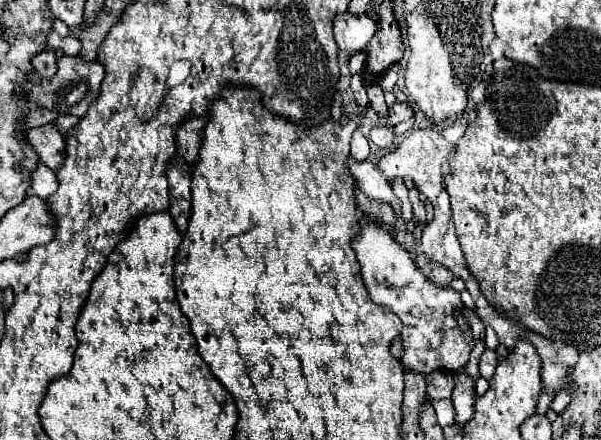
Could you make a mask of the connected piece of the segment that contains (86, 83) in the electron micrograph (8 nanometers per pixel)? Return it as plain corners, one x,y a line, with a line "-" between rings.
63,55
57,61
57,75
53,79
43,79
39,85
29,81
25,91
31,97
31,101
37,101
39,105
43,105
47,109
83,117
87,113
87,109
91,107
91,103
95,103
95,99
99,97
103,77
105,77
105,69
97,61
83,61
81,57

